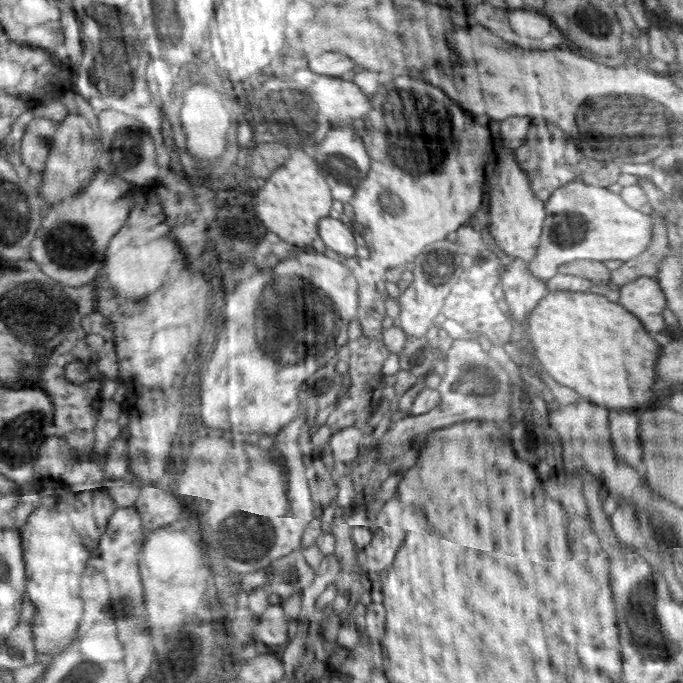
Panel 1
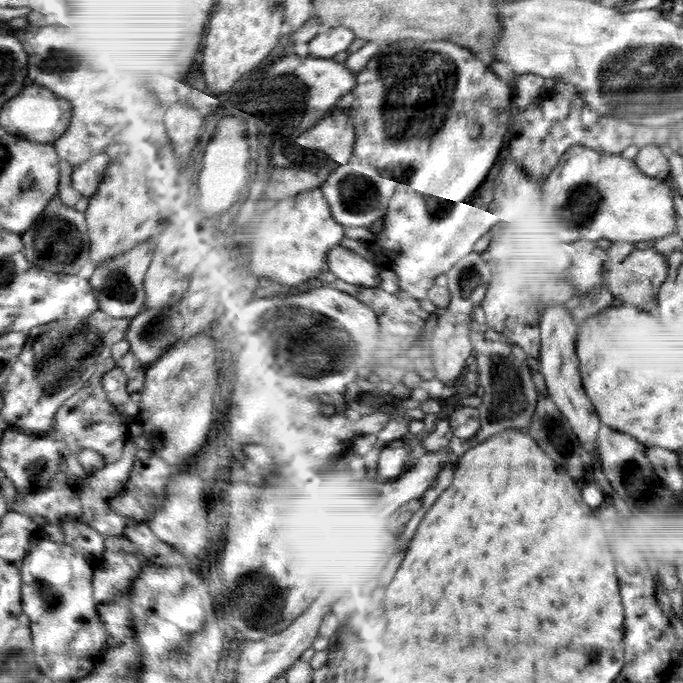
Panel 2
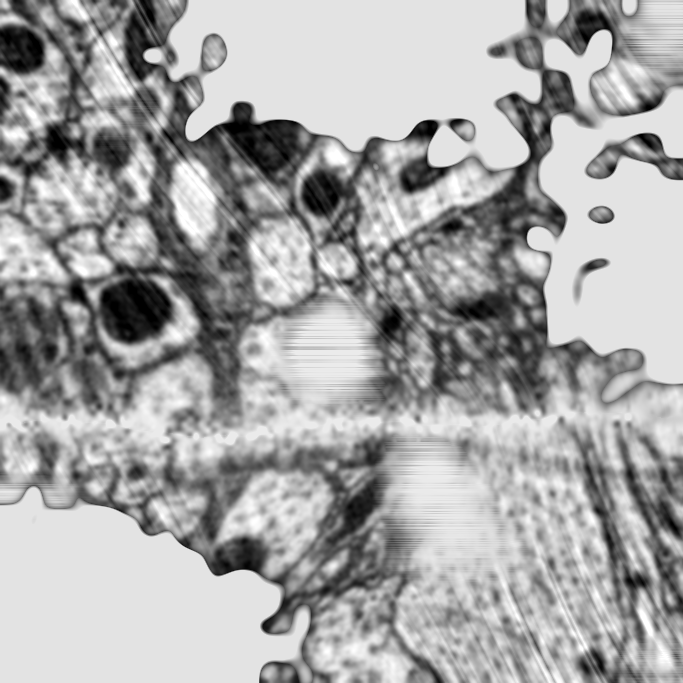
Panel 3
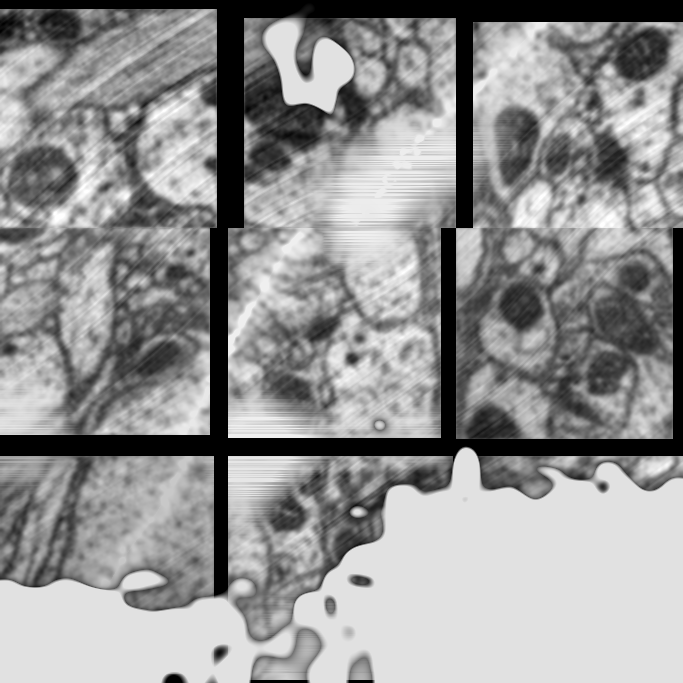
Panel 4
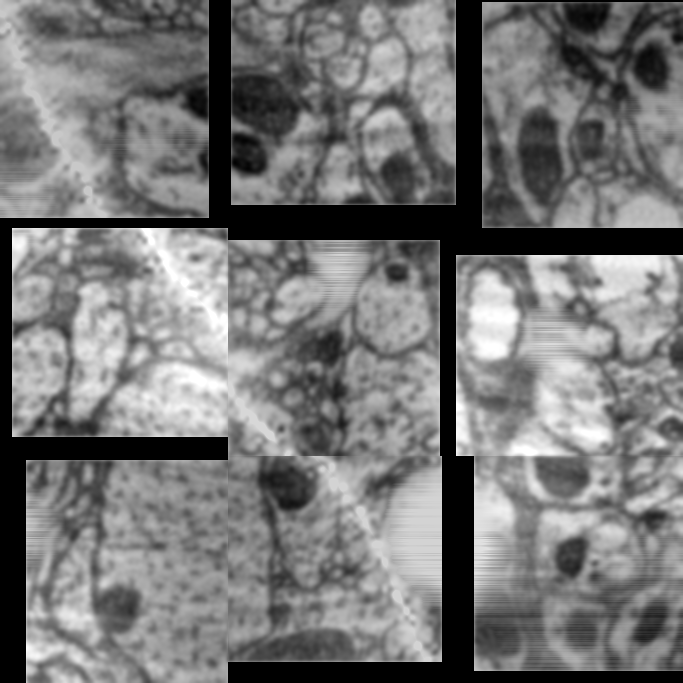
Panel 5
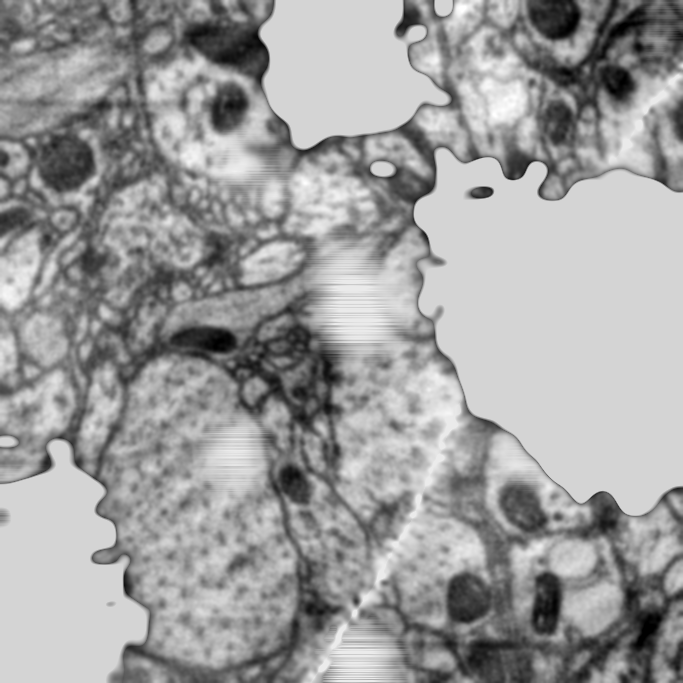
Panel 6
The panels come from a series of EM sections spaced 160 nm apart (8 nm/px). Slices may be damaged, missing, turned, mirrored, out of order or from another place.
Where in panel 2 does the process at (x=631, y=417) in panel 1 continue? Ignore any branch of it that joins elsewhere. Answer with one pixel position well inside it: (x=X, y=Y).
(x=667, y=465)

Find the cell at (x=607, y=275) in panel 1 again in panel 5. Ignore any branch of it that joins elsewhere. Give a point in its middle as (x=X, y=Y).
(x=28, y=299)

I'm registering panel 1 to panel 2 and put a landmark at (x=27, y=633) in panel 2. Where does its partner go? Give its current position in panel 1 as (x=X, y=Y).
(x=23, y=619)

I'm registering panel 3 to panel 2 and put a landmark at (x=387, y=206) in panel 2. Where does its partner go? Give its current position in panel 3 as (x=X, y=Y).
(x=349, y=188)

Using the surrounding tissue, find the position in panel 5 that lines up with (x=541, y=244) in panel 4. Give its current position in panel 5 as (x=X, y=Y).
(x=596, y=309)

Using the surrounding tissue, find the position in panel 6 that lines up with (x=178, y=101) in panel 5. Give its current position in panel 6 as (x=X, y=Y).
(x=200, y=60)

